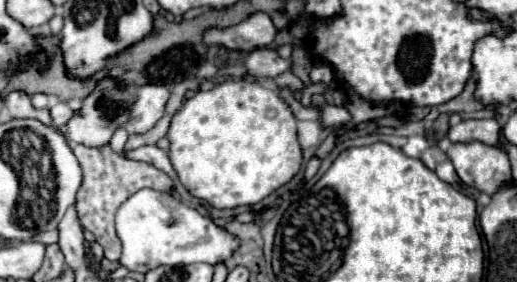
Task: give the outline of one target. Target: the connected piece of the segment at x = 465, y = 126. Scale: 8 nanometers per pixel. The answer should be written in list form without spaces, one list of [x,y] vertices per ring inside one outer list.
[[[463,119],[455,127],[449,127],[447,139],[451,143],[481,141],[485,145],[499,143],[499,123],[495,119]]]

